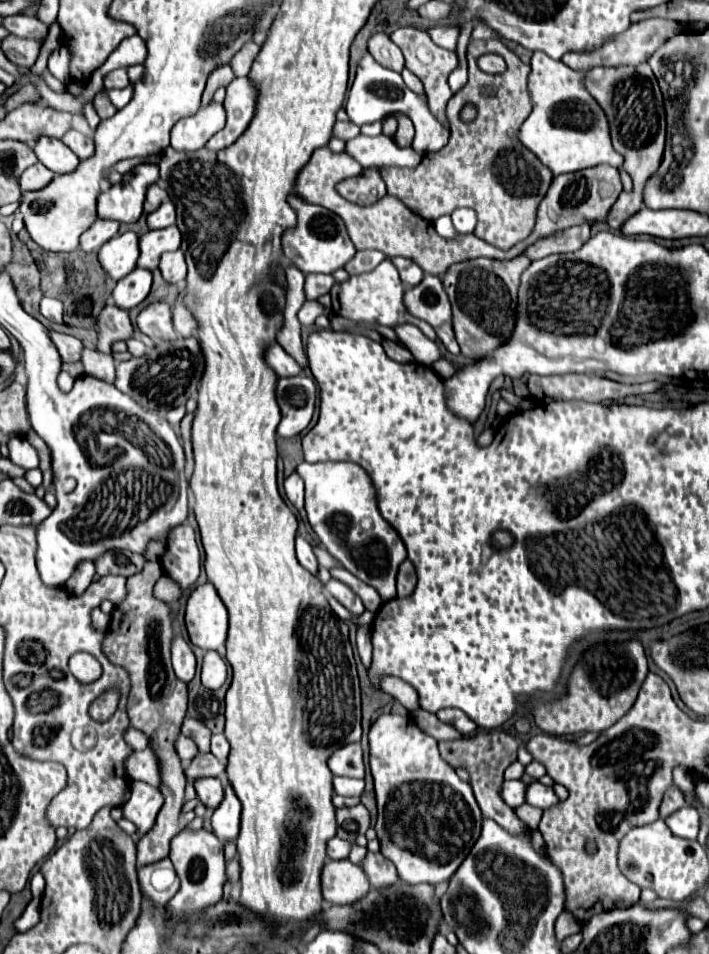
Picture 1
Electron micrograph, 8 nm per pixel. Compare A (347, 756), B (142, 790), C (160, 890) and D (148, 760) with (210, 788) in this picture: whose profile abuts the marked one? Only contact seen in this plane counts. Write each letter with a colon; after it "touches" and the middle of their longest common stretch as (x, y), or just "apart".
A: apart
B: apart
C: apart
D: apart

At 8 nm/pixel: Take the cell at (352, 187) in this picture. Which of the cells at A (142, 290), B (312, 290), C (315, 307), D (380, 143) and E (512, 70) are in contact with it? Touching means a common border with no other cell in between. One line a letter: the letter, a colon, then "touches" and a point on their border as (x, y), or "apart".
A: apart
B: apart
C: apart
D: touches (372, 166)
E: touches (383, 180)

